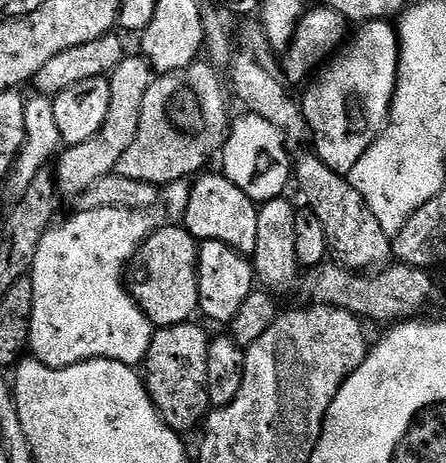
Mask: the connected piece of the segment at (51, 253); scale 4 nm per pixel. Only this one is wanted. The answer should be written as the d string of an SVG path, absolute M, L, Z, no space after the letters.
M92 209L91 211L78 211L74 213L67 223L59 222L51 226L46 232L45 237L40 241L36 249L34 258L34 268L30 270L28 278L32 281L32 321L30 322L30 341L28 351L33 358L38 359L44 365L49 367L71 367L77 363L83 363L89 359L111 359L120 361L124 365L137 368L145 360L148 353L148 345L152 345L152 337L155 333L155 327L148 321L148 317L136 305L136 301L130 292L126 289L124 282L124 272L129 264L131 257L138 251L138 246L155 230L153 214L150 211L133 211L132 209Z

